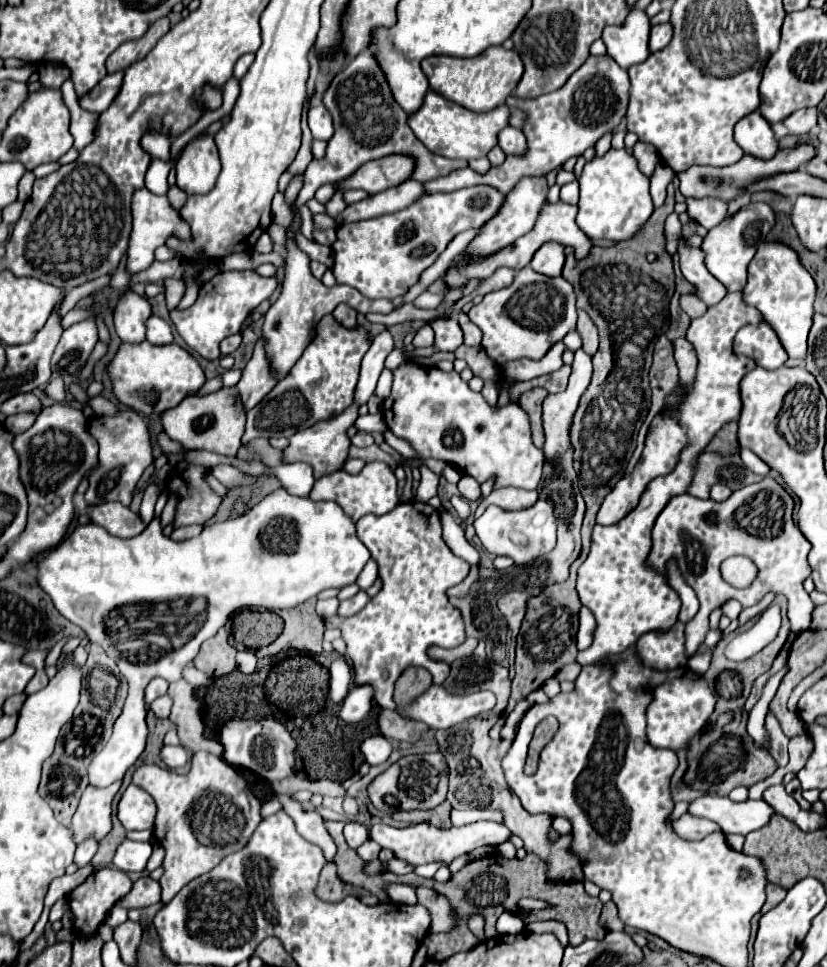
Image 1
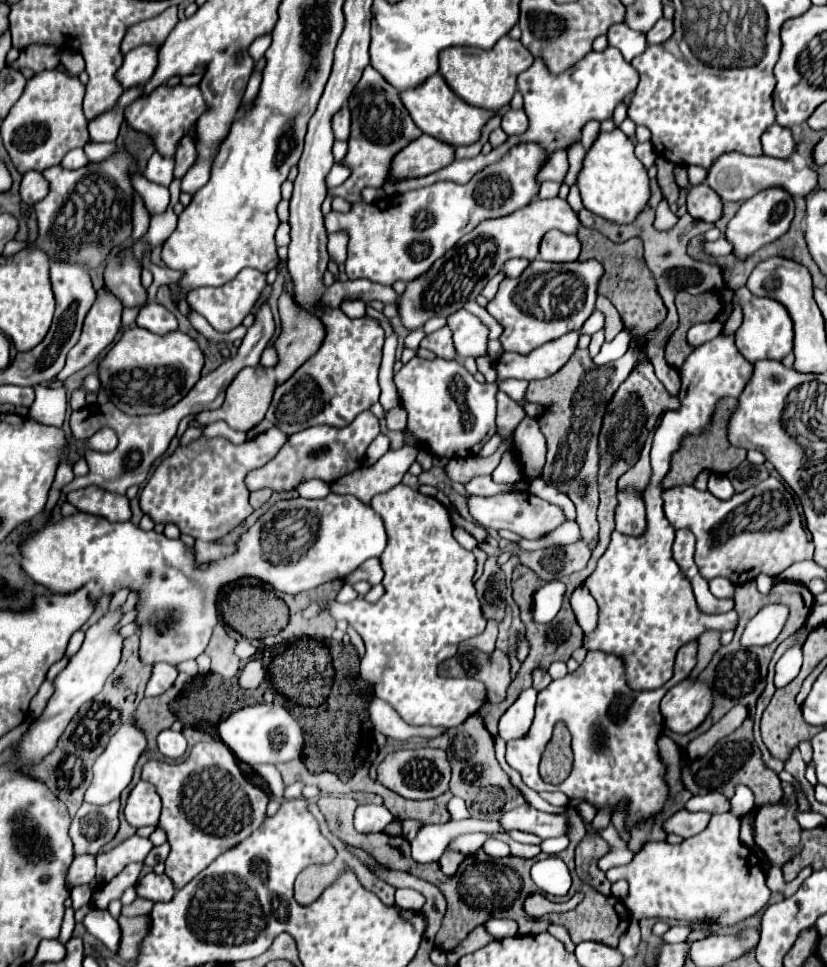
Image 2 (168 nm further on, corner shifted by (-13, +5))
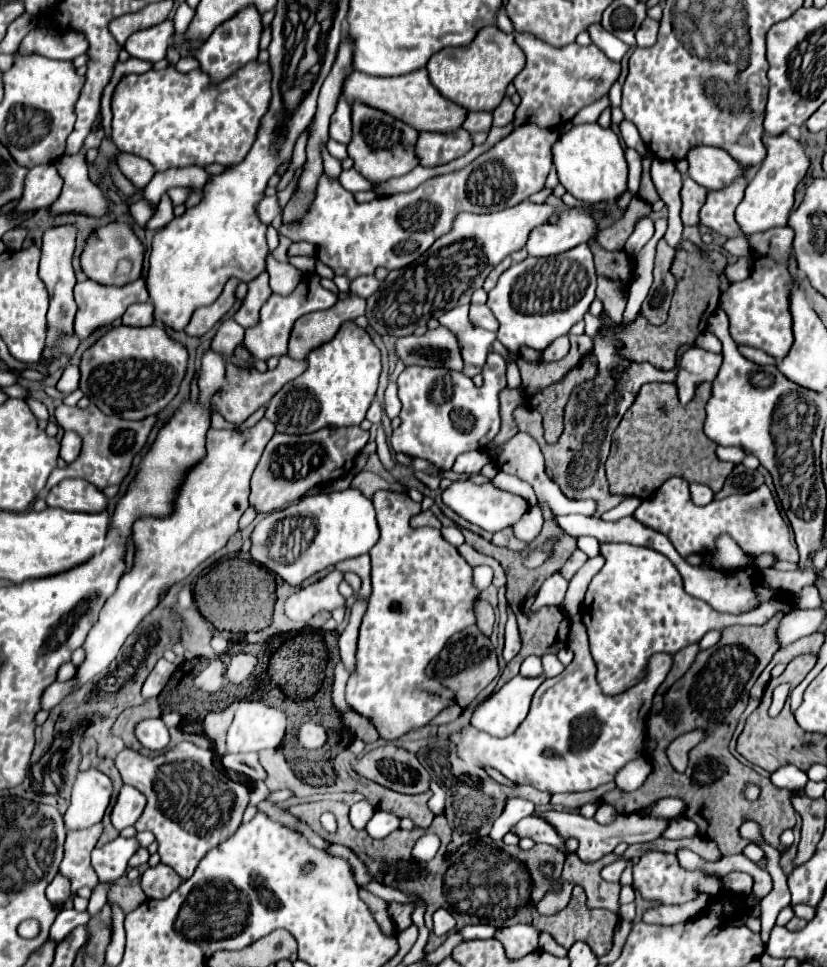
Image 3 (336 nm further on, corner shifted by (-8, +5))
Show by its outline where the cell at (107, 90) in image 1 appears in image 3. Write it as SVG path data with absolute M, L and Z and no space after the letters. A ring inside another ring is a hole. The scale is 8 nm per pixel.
M168 18L166 22L158 24L158 26L150 26L146 30L138 30L134 32L124 48L128 50L130 56L140 58L140 60L150 60L150 62L158 62L162 58L166 58L166 48L168 48L168 36L174 34L174 24Z

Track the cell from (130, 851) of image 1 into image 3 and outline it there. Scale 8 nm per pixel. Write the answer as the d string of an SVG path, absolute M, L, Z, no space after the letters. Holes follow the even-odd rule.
M114 838L112 842L104 844L102 848L92 850L92 868L96 870L98 878L108 882L116 880L122 874L126 874L130 856L138 850L136 838Z

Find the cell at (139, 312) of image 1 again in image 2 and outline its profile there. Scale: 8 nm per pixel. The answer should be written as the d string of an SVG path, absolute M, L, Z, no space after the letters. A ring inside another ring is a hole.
M111 258L105 268L105 284L125 308L141 308L147 304L147 288L141 284L141 266L137 262L119 264L117 258Z

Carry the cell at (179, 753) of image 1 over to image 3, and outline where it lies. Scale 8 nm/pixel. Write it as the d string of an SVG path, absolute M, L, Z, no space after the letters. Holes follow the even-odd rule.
M148 718L136 724L134 728L136 740L150 750L164 750L170 742L170 734L166 724L160 718Z

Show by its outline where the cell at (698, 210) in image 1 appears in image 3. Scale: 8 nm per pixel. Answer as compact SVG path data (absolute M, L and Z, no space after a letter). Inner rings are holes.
M684 178L682 186L682 222L686 226L696 226L698 224L698 212L706 200L706 188L698 186L692 178Z

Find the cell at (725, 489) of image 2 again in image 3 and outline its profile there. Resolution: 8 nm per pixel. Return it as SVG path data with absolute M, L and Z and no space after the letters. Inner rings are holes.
M690 484L690 498L694 500L696 506L710 504L712 496L714 496L714 492L708 486L704 486L704 484Z

